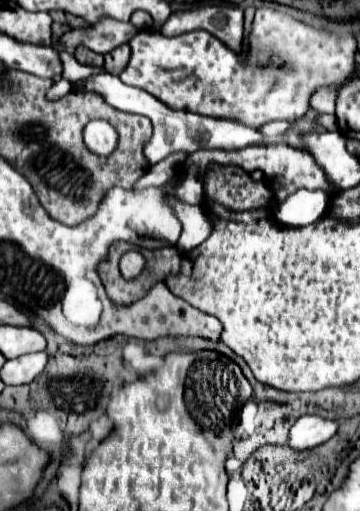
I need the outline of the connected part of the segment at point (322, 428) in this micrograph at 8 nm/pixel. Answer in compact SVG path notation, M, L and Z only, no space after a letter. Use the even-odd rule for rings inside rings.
M304 415L300 417L294 427L290 429L290 439L288 445L292 449L312 449L330 437L334 437L338 431L338 421L330 421L318 415Z

